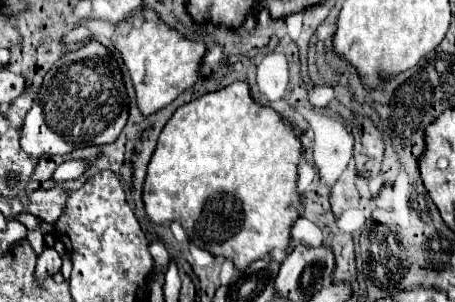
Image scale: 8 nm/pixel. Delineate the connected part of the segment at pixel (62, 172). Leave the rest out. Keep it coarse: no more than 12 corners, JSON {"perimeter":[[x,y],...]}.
{"perimeter":[[67,160],[55,178],[73,180],[87,170],[87,160]]}

